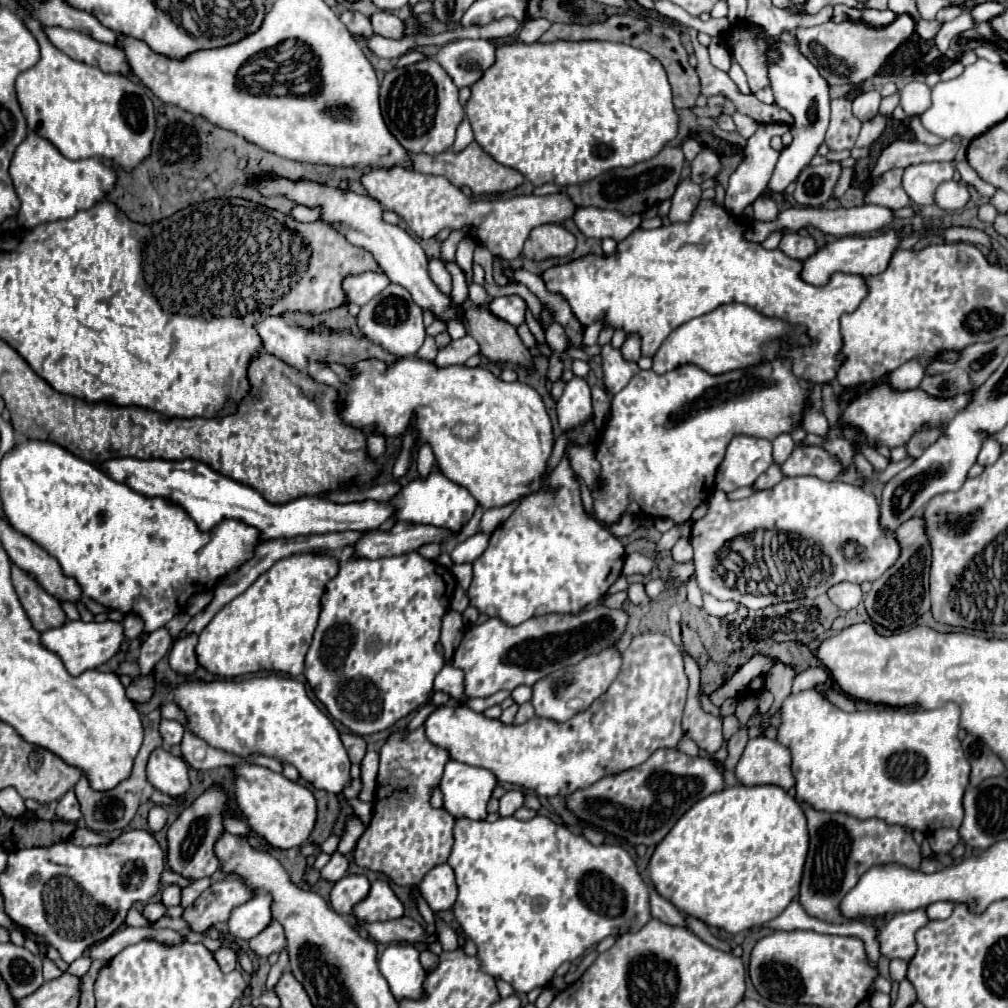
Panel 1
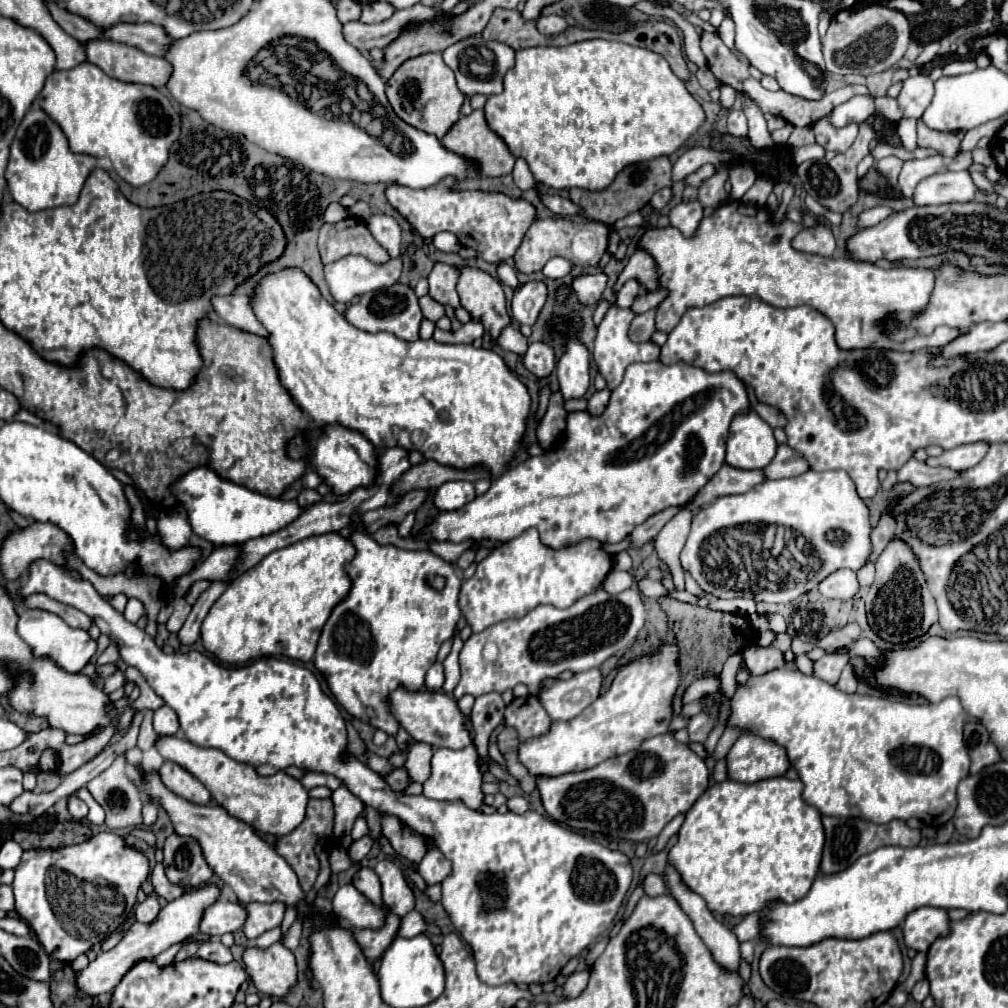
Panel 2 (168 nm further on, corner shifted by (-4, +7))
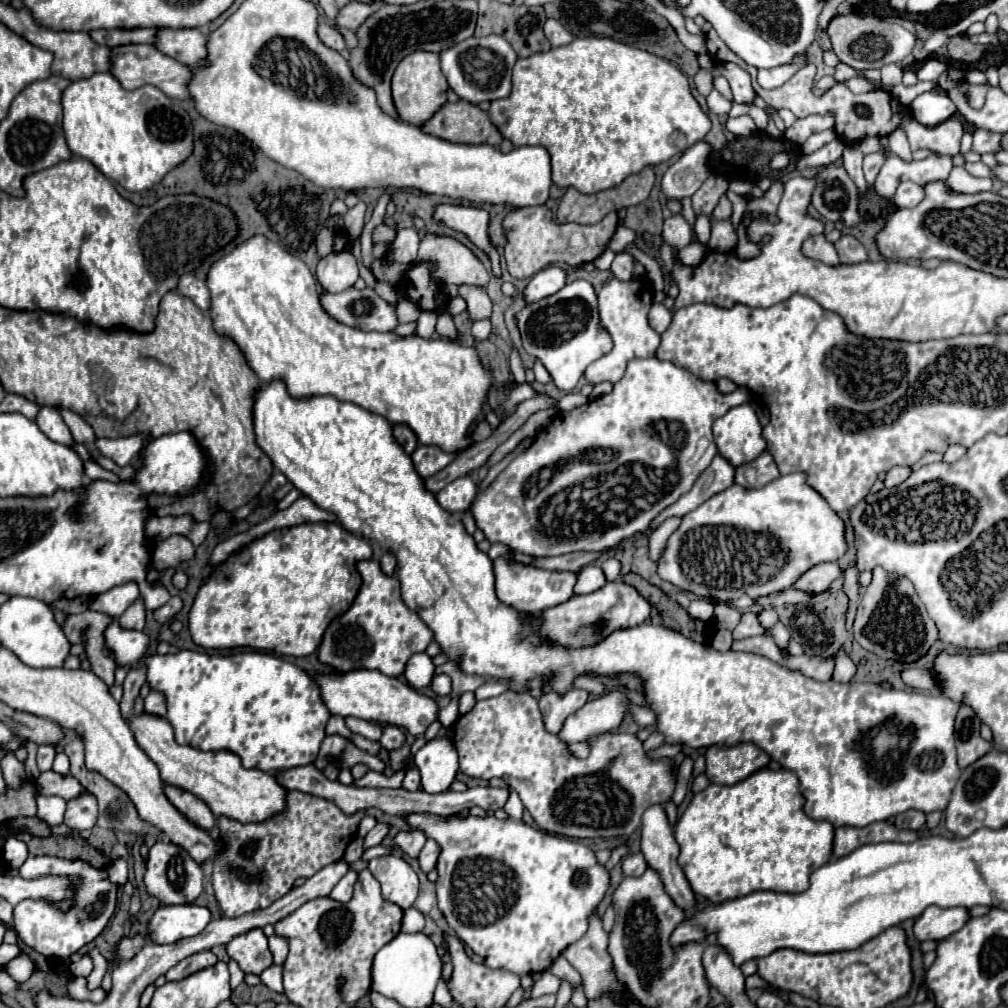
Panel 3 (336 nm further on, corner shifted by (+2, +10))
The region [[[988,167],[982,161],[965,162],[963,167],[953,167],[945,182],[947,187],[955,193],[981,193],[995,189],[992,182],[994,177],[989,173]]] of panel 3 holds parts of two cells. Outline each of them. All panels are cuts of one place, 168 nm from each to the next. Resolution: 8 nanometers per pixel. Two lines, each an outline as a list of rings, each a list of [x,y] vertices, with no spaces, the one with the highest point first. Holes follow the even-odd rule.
[[[982,161],[978,162],[965,162],[963,165],[963,168],[970,173],[970,175],[973,175],[973,177],[979,177],[979,178],[985,178],[986,174],[989,173],[988,167],[983,163]]]
[[[953,167],[945,182],[955,193],[971,194],[995,189],[995,186],[992,186],[992,182],[995,183],[992,175],[986,174],[985,178],[973,177],[963,167]]]

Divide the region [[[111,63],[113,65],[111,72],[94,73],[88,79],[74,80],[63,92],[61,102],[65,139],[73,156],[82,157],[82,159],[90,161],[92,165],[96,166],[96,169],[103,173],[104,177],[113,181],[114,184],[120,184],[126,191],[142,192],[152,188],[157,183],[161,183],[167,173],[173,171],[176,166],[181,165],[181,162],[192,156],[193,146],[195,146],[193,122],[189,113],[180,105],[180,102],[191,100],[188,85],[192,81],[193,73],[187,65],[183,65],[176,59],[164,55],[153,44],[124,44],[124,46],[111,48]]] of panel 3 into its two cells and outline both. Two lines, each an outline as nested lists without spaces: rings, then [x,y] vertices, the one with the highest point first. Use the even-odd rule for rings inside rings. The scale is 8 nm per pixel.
[[[124,44],[111,48],[111,73],[127,90],[139,89],[143,85],[153,85],[178,102],[191,100],[188,85],[192,81],[193,73],[187,65],[176,59],[164,55],[153,44]]]
[[[111,72],[77,79],[62,94],[63,129],[73,156],[90,161],[114,184],[142,192],[161,183],[167,173],[192,156],[192,118],[175,99],[153,85],[127,90]]]

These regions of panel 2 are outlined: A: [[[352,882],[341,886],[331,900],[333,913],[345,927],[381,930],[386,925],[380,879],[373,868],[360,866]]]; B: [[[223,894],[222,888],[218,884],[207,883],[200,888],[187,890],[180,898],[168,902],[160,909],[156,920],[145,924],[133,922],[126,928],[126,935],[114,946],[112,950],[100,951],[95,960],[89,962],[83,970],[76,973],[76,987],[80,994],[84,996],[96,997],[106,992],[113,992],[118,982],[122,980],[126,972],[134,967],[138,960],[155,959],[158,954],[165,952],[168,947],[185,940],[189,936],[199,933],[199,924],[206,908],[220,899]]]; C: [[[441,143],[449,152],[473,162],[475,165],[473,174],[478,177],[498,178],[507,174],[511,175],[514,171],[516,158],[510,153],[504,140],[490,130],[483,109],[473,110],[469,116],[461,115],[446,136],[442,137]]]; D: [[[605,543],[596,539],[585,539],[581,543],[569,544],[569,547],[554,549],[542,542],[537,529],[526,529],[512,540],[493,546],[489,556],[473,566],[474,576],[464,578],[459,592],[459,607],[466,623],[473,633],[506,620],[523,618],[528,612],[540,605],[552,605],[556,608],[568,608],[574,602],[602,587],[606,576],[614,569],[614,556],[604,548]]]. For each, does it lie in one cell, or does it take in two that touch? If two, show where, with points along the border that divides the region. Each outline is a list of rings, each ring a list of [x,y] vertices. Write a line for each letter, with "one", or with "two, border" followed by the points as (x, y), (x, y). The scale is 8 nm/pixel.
A: two, border (350, 883), (375, 905), (382, 907)
B: one
C: one
D: one

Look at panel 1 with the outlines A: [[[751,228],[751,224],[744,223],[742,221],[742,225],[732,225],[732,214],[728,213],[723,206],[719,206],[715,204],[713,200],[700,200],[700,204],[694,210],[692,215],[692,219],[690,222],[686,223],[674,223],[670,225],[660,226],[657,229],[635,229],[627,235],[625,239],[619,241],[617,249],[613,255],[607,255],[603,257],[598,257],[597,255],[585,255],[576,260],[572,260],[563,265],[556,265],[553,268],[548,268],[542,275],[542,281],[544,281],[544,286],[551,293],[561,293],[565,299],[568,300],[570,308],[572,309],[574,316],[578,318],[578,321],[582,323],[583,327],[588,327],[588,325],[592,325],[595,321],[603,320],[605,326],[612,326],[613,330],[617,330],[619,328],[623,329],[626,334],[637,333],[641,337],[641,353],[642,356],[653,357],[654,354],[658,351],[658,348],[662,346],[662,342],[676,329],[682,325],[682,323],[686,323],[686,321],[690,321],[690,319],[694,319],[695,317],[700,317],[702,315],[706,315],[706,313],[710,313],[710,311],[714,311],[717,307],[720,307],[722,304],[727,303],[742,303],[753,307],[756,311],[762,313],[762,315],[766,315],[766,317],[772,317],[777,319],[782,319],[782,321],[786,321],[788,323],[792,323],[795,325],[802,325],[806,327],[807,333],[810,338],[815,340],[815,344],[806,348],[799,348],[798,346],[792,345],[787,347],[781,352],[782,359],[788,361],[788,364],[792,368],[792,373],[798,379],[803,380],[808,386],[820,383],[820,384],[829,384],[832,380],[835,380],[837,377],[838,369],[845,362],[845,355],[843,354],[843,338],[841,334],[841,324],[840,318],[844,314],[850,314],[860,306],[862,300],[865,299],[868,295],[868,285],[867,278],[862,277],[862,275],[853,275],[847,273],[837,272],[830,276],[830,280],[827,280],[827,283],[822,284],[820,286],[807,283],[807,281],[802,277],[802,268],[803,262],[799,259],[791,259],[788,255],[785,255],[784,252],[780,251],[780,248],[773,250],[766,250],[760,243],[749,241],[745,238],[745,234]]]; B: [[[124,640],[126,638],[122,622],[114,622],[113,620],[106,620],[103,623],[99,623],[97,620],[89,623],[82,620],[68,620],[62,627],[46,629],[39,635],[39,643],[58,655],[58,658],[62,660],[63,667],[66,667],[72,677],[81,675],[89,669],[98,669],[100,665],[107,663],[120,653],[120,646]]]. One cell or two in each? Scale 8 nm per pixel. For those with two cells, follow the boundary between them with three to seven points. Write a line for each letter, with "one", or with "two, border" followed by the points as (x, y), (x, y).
A: one
B: one

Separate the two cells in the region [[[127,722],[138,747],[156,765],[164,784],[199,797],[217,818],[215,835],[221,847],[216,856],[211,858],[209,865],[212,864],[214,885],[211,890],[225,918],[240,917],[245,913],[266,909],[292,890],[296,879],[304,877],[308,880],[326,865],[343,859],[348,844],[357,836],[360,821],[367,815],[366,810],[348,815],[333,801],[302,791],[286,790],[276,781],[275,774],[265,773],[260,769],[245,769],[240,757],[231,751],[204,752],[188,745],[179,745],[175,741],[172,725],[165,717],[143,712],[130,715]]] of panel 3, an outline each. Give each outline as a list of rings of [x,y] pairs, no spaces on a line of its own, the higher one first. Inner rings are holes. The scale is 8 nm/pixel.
[[[143,712],[130,715],[127,722],[138,747],[156,765],[164,784],[199,797],[216,818],[226,816],[242,823],[260,823],[284,811],[287,790],[276,781],[275,774],[260,769],[245,769],[240,757],[231,751],[204,752],[179,745],[172,725],[165,717]]]
[[[287,790],[284,811],[273,815],[267,821],[242,823],[226,816],[218,817],[215,835],[221,847],[216,856],[211,858],[209,865],[212,864],[212,885],[214,885],[211,890],[215,894],[223,917],[240,917],[245,913],[266,909],[292,890],[296,879],[304,877],[308,880],[326,865],[343,859],[344,852],[357,836],[358,826],[365,815],[366,810],[348,815],[333,801],[302,791]]]

